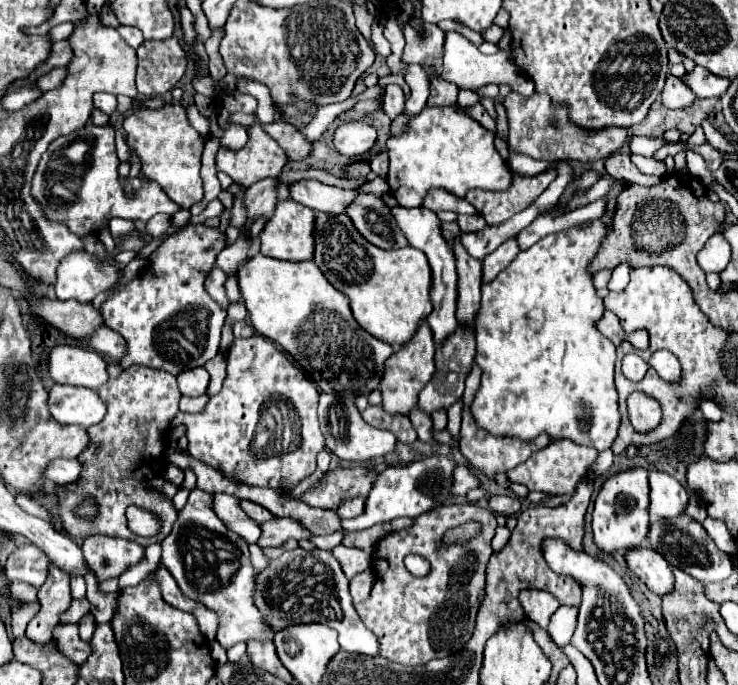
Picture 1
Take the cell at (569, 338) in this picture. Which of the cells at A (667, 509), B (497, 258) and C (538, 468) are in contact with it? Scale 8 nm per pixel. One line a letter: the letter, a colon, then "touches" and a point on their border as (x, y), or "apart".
A: apart
B: touches (503, 269)
C: touches (576, 443)

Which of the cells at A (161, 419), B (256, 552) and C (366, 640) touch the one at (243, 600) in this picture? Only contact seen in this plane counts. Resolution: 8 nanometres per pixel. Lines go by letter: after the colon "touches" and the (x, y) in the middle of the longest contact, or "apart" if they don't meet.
A: touches (172, 526)
B: touches (250, 560)
C: touches (260, 608)

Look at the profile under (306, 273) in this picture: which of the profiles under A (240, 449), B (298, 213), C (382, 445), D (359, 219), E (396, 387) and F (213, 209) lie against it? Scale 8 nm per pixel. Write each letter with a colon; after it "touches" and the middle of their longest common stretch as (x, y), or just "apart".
A: touches (290, 357)
B: touches (283, 259)
C: touches (337, 393)
D: apart
E: touches (384, 367)
F: apart

